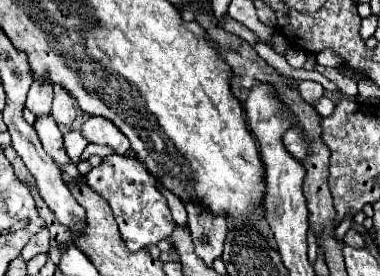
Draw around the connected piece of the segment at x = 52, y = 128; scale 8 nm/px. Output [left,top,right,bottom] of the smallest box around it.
[35,114,71,166]

